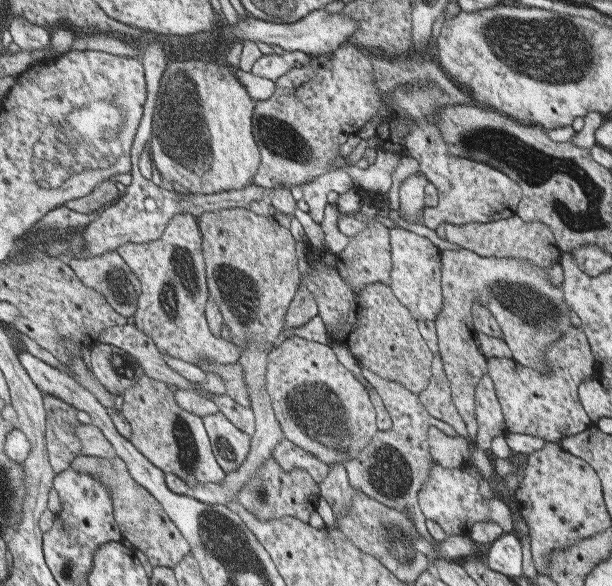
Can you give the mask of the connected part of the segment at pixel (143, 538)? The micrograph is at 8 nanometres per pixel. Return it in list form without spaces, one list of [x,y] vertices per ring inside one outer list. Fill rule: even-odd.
[[[87,455],[79,456],[73,465],[76,471],[97,476],[110,488],[114,499],[117,519],[121,523],[123,533],[135,548],[142,550],[155,567],[178,567],[194,549],[182,529],[173,521],[166,507],[147,489],[141,485],[131,473],[128,463],[121,457],[107,459]]]

